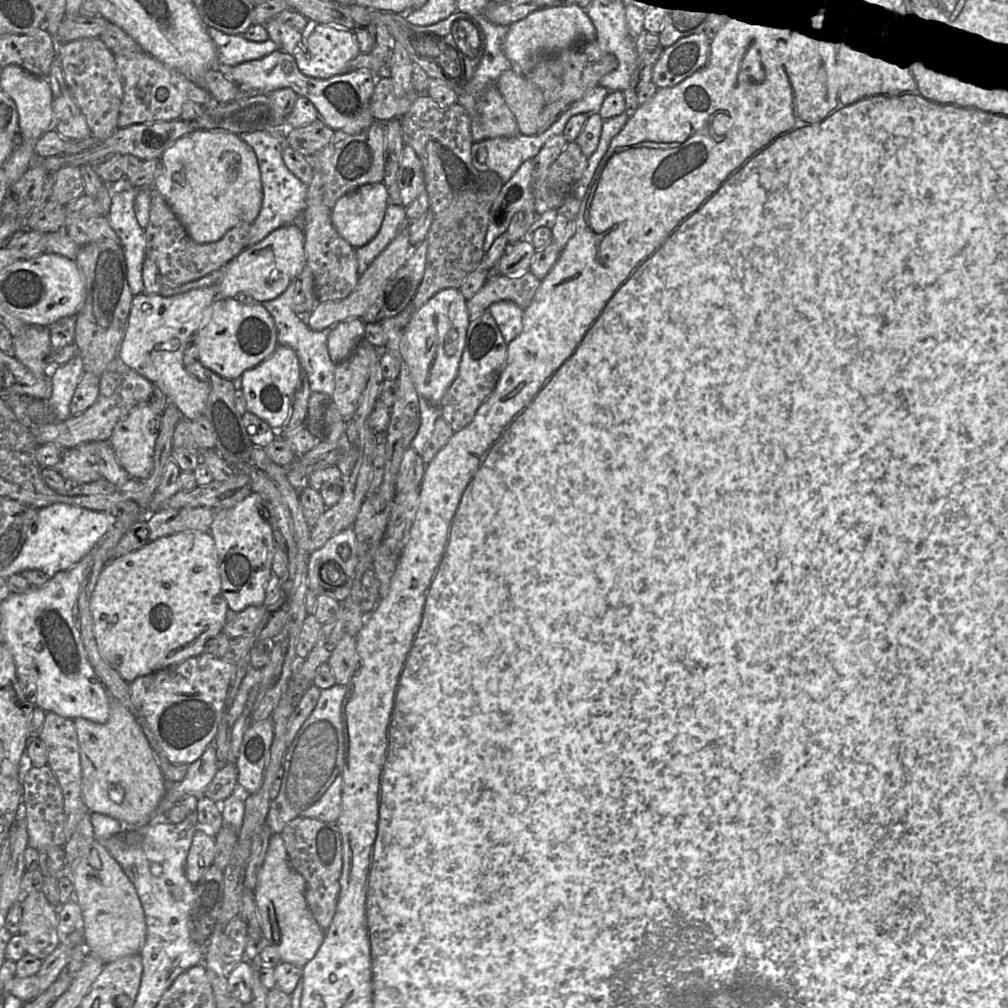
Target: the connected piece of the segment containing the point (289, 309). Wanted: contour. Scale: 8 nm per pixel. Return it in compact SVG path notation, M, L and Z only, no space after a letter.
M297 277L290 282L287 289L277 298L264 301L261 304L268 310L274 319L277 328L277 340L279 345L292 348L299 359L302 370L307 375L312 392L321 392L333 396L335 390L335 371L337 365L332 362L327 346L327 339L333 326L329 326L323 331L310 329L303 317L294 310L294 290L295 284L300 278Z

